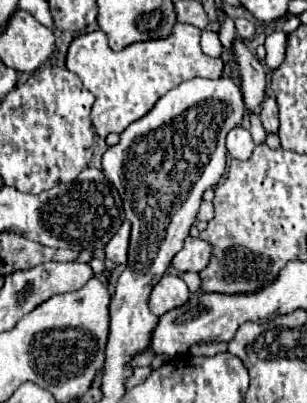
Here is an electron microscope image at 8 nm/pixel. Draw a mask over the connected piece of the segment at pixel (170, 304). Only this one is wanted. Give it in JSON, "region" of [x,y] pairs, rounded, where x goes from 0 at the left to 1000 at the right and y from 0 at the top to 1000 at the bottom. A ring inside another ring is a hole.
{"region":[[[541,680],[528,685],[528,695],[502,710],[495,730],[489,730],[489,774],[508,784],[528,784],[534,774],[593,759],[612,744],[619,725],[599,705],[599,695],[573,680]]]}

